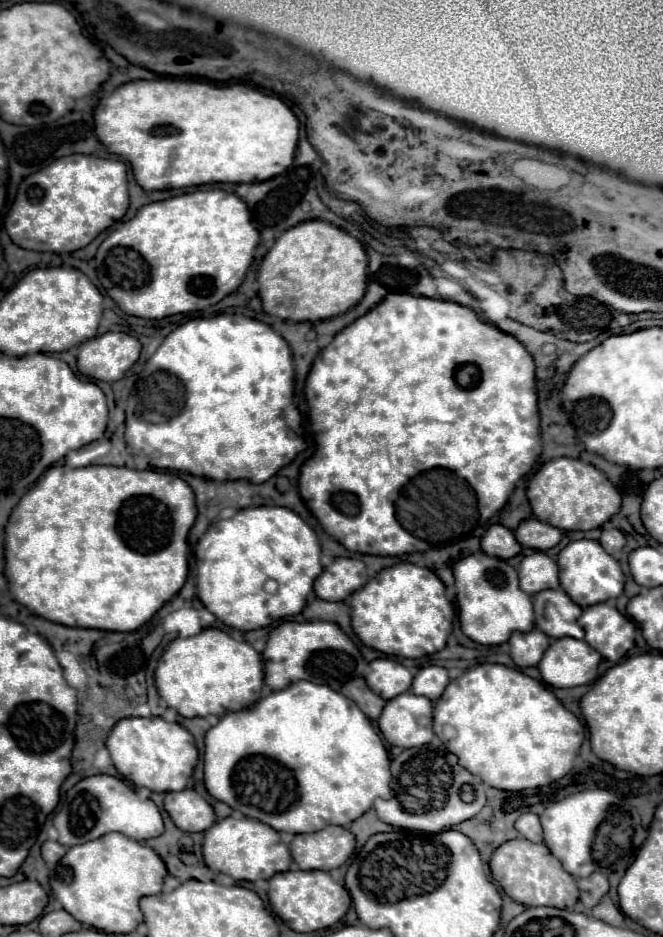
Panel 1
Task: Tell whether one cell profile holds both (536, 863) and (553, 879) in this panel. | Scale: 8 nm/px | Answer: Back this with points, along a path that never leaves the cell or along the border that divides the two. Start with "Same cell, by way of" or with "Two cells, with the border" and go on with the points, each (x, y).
Same cell, by way of (546, 868)

